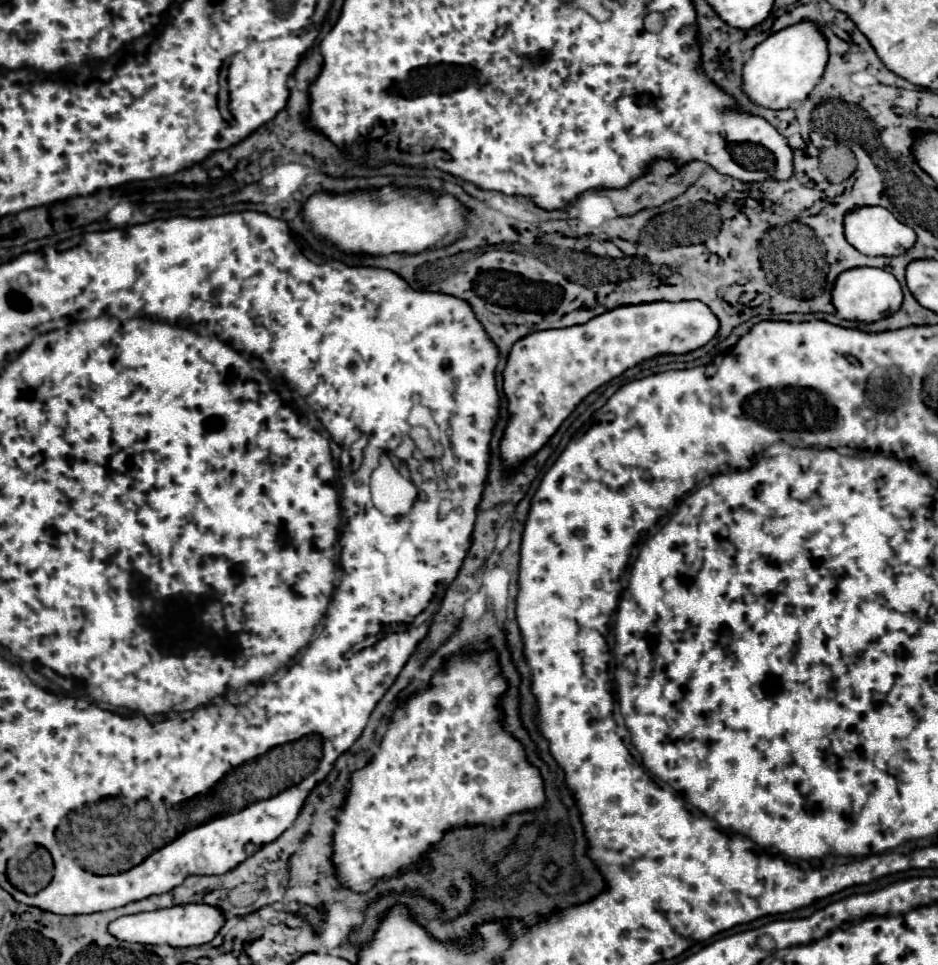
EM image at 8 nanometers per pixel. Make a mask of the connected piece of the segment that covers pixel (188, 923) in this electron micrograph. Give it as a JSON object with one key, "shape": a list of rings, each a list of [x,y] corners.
{"shape":[[[179,904],[171,908],[161,908],[153,912],[139,912],[131,916],[121,916],[109,924],[109,932],[123,942],[139,942],[139,944],[169,944],[175,948],[199,946],[211,942],[225,918],[219,916],[217,908],[207,904]]]}

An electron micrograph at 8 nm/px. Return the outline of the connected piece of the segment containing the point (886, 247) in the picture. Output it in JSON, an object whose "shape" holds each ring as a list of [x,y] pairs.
{"shape":[[[881,206],[855,208],[855,212],[849,212],[845,220],[845,236],[851,246],[855,246],[867,256],[901,256],[917,242],[915,230],[899,222],[891,212],[887,212]]]}

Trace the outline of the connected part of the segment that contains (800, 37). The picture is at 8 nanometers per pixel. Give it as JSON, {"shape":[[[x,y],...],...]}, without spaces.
{"shape":[[[795,24],[783,32],[771,34],[753,50],[751,60],[743,66],[741,88],[753,104],[771,110],[785,110],[809,96],[825,72],[827,56],[827,42],[819,28],[815,28],[815,24]]]}

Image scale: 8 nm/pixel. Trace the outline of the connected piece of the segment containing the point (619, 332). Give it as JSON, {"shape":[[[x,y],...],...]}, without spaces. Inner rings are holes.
{"shape":[[[683,300],[683,302],[651,302],[637,306],[623,306],[605,312],[601,316],[595,316],[581,326],[569,326],[559,330],[537,330],[523,336],[513,344],[503,370],[503,392],[509,402],[507,406],[509,418],[499,446],[503,468],[507,472],[515,472],[527,458],[537,454],[547,444],[547,440],[557,432],[563,420],[575,410],[575,406],[605,382],[621,376],[625,370],[641,364],[643,360],[661,354],[693,352],[711,342],[717,336],[717,332],[719,332],[719,320],[703,302]]]}

